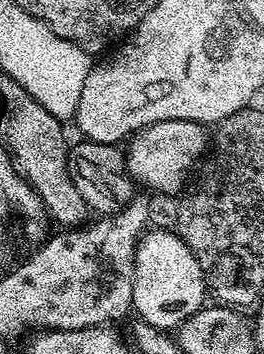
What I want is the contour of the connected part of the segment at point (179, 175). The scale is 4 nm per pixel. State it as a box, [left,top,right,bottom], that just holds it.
[127,120,211,193]

